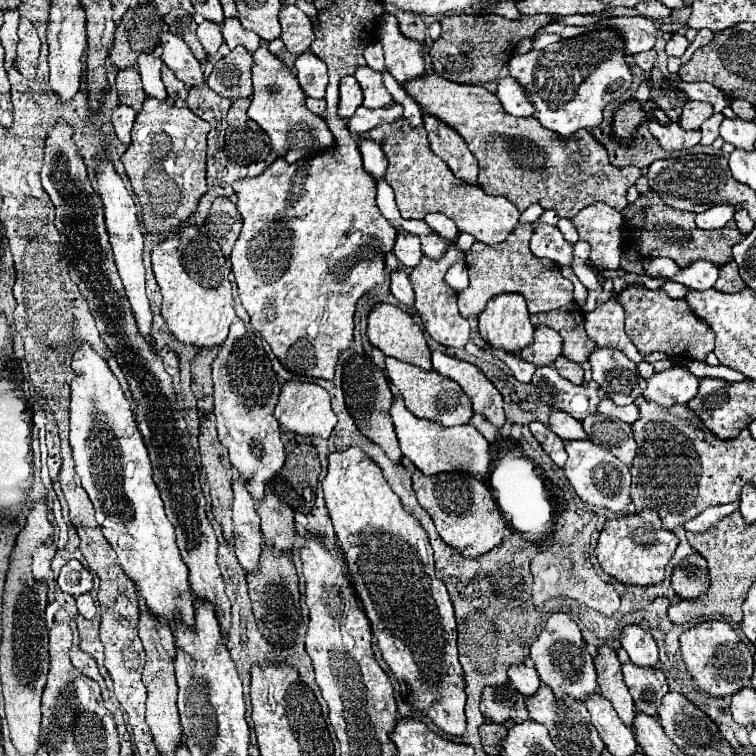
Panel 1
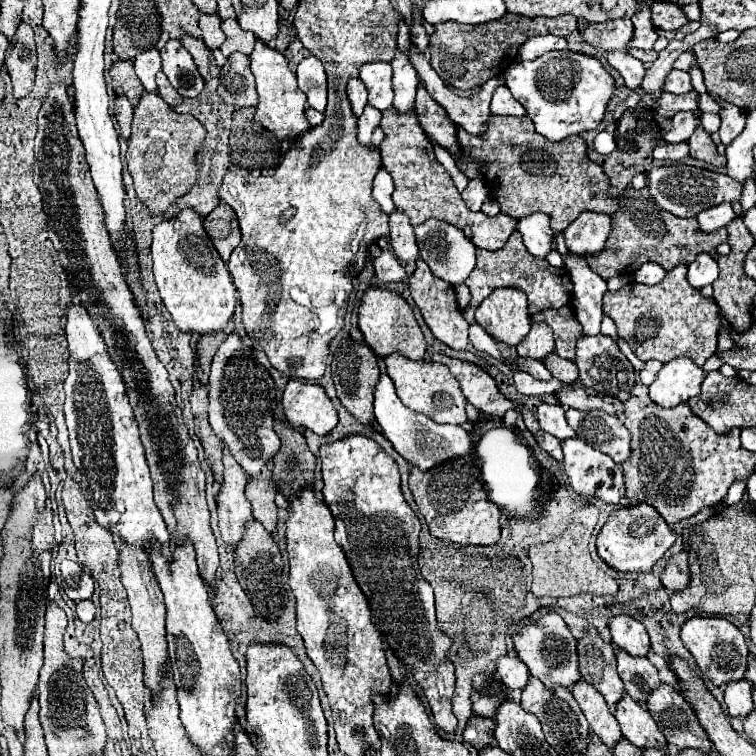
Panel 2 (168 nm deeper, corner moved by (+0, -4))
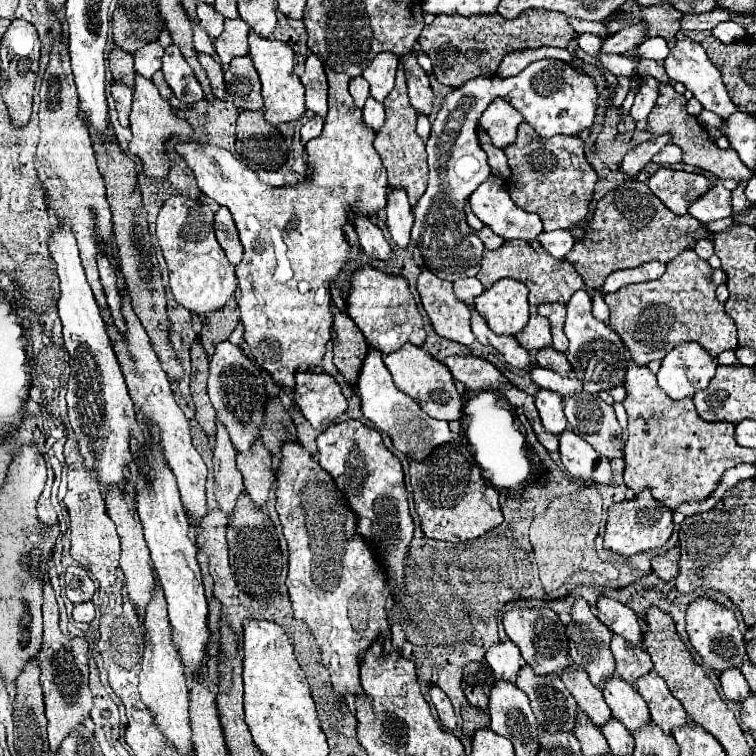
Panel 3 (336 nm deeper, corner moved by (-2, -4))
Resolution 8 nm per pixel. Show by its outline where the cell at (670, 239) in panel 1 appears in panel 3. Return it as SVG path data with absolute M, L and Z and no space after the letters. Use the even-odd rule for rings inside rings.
M626 180L626 184L610 190L596 206L592 218L584 224L586 236L582 240L576 238L572 250L566 254L566 260L576 268L576 272L580 272L580 276L584 278L584 284L592 290L600 290L606 276L612 274L614 270L620 268L632 268L632 266L640 266L644 262L670 262L676 254L680 254L686 248L692 248L696 244L698 238L710 238L710 232L706 232L704 224L698 222L696 218L692 218L690 214L678 216L672 210L668 210L654 194L652 190L644 184L644 182L636 182L636 180Z

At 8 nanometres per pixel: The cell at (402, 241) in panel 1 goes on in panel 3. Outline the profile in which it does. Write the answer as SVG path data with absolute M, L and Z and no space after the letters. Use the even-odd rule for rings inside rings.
M392 188L388 192L388 204L386 204L386 226L390 230L392 240L400 248L406 248L410 242L412 222L414 222L414 216L412 216L412 210L410 210L404 190Z

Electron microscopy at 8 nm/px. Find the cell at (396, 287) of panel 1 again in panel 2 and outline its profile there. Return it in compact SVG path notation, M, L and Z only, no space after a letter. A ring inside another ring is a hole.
M382 252L378 258L374 258L374 268L376 268L376 278L386 284L386 282L408 282L408 274L404 266L396 260L394 254Z

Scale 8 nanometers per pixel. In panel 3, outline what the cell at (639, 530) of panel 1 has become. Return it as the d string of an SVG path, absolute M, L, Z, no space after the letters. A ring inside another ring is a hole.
M642 490L632 500L624 500L610 506L608 524L604 534L604 546L622 556L632 556L646 550L656 550L668 542L672 534L672 510L664 508L662 502L656 502L650 490Z

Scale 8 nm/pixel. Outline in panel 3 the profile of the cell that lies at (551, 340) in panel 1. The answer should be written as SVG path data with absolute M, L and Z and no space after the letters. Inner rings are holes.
M532 312L524 330L520 334L516 334L516 340L526 350L540 350L540 348L550 346L550 342L552 342L550 322L544 316L540 316L538 312Z

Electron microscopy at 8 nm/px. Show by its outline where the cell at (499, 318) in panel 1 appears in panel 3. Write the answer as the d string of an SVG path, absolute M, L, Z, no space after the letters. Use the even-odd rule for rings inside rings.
M498 280L474 300L492 332L516 336L528 322L528 288L518 280Z

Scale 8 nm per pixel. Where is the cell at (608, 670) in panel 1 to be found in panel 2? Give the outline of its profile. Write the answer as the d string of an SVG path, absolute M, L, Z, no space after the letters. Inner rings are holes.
M590 628L582 640L578 640L578 660L582 678L592 684L614 710L624 696L624 684L616 672L616 656L612 644L604 642L596 628Z

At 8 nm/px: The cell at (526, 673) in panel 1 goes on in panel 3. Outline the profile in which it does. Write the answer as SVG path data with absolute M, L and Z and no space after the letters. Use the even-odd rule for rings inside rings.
M510 640L492 644L484 658L486 658L488 666L494 670L494 674L498 678L510 680L510 682L516 678L516 672L522 666L522 658L520 658L518 646L514 642L510 642Z

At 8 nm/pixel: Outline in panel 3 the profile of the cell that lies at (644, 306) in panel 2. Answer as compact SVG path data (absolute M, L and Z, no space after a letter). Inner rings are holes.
M684 250L672 258L658 280L624 286L616 294L606 294L604 300L610 306L612 330L616 330L622 342L630 348L636 364L664 360L664 356L680 342L700 342L700 346L704 346L712 356L738 348L736 324L726 314L724 304L716 300L712 266L708 260L696 256L694 250Z

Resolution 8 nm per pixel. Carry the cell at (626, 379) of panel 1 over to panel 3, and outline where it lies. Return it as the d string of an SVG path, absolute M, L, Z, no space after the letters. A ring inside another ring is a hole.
M578 290L566 306L568 306L568 316L564 322L564 334L570 342L568 350L566 350L566 358L568 358L574 374L578 376L578 380L582 380L584 390L596 394L600 390L612 390L614 386L622 384L628 360L626 360L624 344L622 344L620 336L616 332L612 332L610 326L606 326L604 322L594 318L592 300L586 290Z

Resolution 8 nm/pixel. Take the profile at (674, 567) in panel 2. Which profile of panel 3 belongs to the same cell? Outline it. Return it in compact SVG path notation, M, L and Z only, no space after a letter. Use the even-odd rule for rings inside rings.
M670 548L664 554L658 554L652 558L652 570L662 578L662 580L672 580L678 574L678 558L680 550Z

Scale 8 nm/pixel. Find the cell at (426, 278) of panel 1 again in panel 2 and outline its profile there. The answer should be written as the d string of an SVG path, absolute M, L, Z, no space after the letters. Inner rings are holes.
M418 258L418 266L416 266L414 274L410 276L408 286L410 286L412 300L414 300L414 304L420 308L422 318L424 318L424 322L428 324L428 328L432 330L432 334L434 334L440 342L444 342L446 346L450 346L452 350L466 350L470 326L468 326L468 322L464 320L464 316L462 316L462 312L460 312L460 308L458 308L454 288L452 288L446 280L434 276L432 270L430 270L430 266L426 266L426 262L424 262L422 258Z

